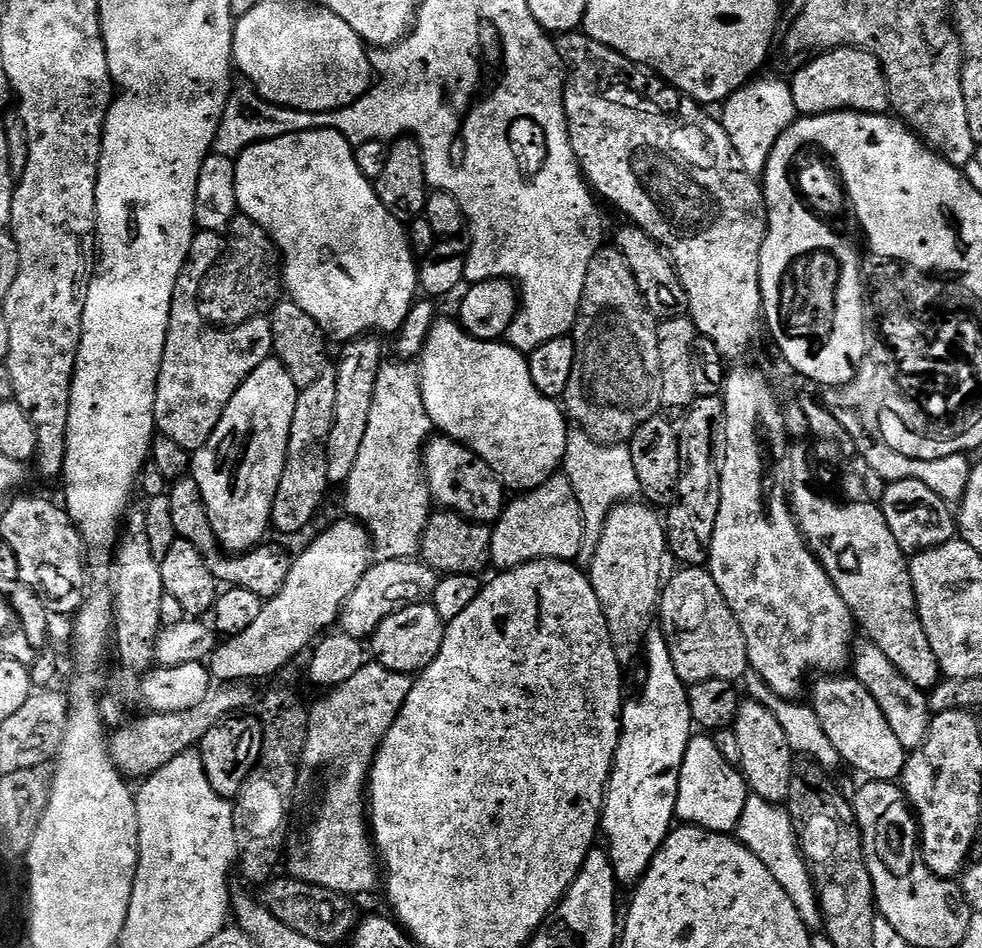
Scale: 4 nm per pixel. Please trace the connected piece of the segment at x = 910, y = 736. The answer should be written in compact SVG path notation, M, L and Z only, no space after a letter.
M864 642L861 646L854 675L862 682L862 686L866 686L866 690L870 690L882 714L886 714L886 722L890 722L890 730L897 735L898 742L909 752L919 749L926 739L930 721L927 695L920 688L906 682L906 678L896 669L894 662L890 662L890 658L886 658L886 654L882 654L882 650L878 650L871 642Z

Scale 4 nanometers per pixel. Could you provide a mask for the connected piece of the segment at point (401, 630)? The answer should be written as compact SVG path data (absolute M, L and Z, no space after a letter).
M431 602L408 604L385 618L371 634L371 655L387 670L419 674L428 668L430 662L434 662L434 658L440 653L445 627L446 621L440 617Z

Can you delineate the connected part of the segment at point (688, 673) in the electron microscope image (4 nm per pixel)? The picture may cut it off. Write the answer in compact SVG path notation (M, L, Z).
M684 566L679 570L681 572L674 573L672 577L669 575L663 585L658 605L658 620L660 616L660 624L664 627L662 636L668 642L672 665L678 674L680 683L691 686L707 680L743 681L750 668L746 638L734 614L728 609L727 602L722 598L722 590L718 590L714 578L703 567Z

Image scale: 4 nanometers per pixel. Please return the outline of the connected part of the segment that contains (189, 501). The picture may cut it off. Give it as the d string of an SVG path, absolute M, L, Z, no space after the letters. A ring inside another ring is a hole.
M183 478L175 481L172 488L166 492L170 502L171 517L174 520L174 530L179 539L186 542L194 542L198 550L208 559L210 570L217 582L224 586L235 586L254 590L263 601L271 600L279 594L286 580L290 556L280 548L275 548L269 542L261 543L259 546L243 553L229 554L220 547L220 541L216 539L212 523L208 517L208 511L204 508L204 499L198 490L198 482L191 478Z

